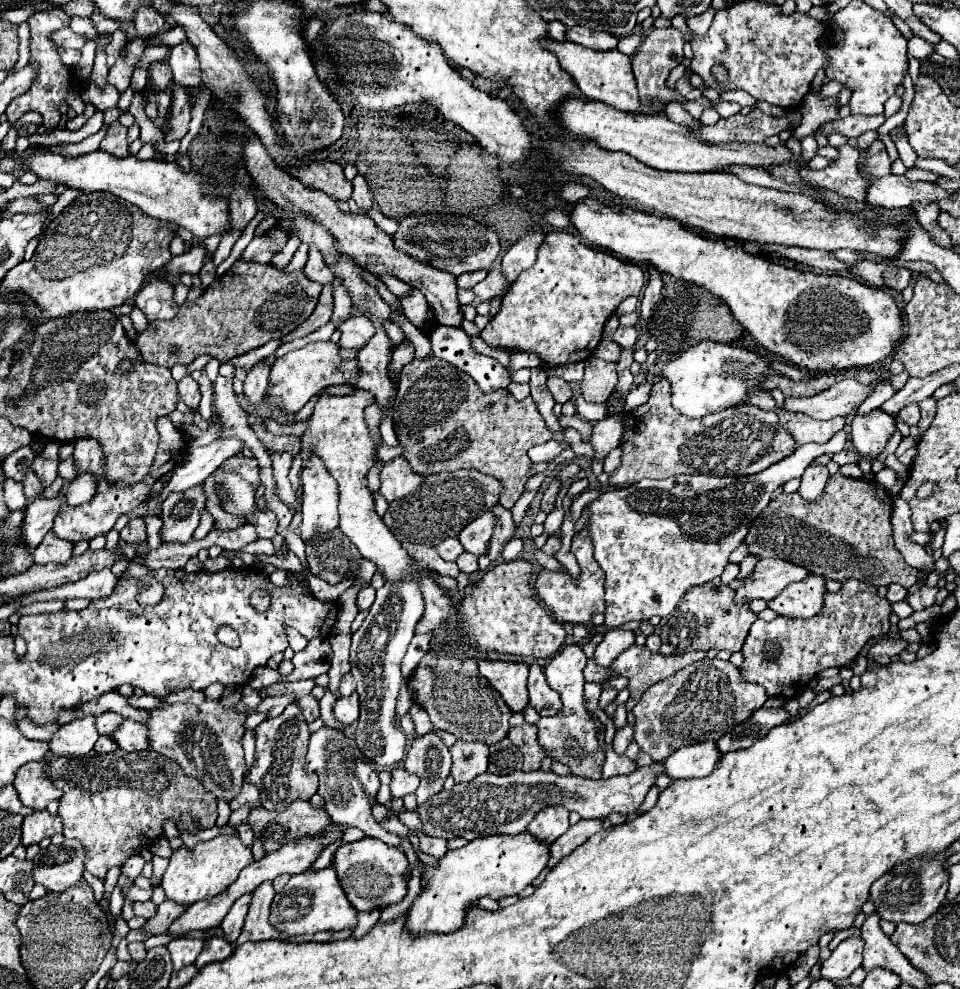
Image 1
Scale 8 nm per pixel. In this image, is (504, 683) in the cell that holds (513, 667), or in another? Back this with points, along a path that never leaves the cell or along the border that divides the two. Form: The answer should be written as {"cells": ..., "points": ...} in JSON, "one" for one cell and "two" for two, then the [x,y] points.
{"cells":"one","points":[[509,675]]}

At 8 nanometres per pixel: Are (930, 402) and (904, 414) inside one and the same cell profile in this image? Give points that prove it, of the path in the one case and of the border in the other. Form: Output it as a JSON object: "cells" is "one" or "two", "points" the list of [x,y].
{"cells":"two","points":[[917,426],[917,423],[921,418],[918,403]]}

